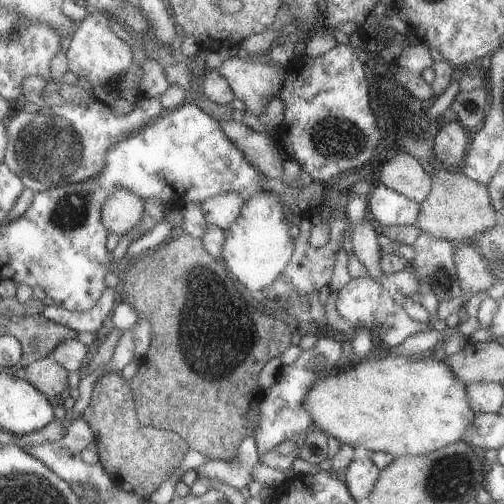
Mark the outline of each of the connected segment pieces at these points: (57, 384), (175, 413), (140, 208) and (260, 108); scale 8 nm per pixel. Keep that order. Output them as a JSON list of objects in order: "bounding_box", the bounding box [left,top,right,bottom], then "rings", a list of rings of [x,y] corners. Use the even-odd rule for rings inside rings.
[{"bounding_box":[24,356,69,399],"rings":[[[51,356],[29,364],[25,368],[24,380],[52,399],[59,397],[59,394],[65,392],[67,388],[69,389],[68,370],[52,360]]]},{"bounding_box":[123,233,293,461],"rings":[[[182,233],[174,239],[169,238],[161,246],[154,248],[139,256],[139,259],[129,268],[129,271],[124,274],[123,295],[125,302],[130,303],[141,316],[145,316],[153,326],[152,344],[145,357],[138,364],[138,371],[131,379],[131,387],[134,391],[134,398],[136,399],[136,414],[145,427],[154,427],[157,429],[164,429],[170,432],[179,434],[193,451],[198,451],[205,458],[220,459],[221,461],[229,461],[235,457],[243,442],[256,435],[260,422],[260,405],[265,397],[265,390],[261,390],[257,386],[257,374],[265,368],[265,364],[272,358],[280,357],[289,346],[291,346],[291,334],[293,328],[287,322],[277,320],[275,316],[269,316],[265,312],[259,312],[257,308],[253,308],[239,292],[239,288],[235,286],[235,280],[231,278],[232,274],[228,270],[225,262],[216,260],[211,253],[205,249],[204,243],[201,239],[193,238],[187,233]]]},{"bounding_box":[101,191,145,238],"rings":[[[126,191],[115,192],[103,207],[101,226],[118,238],[126,236],[144,219],[145,204]]]},{"bounding_box":[216,57,287,117],"rings":[[[229,57],[216,69],[229,82],[234,96],[244,103],[246,110],[255,117],[261,116],[267,108],[265,102],[277,99],[283,84],[286,84],[287,67],[278,64],[260,64],[252,57],[241,59]]]}]

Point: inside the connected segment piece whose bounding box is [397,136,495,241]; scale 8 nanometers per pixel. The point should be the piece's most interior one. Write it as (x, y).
(458, 209)

